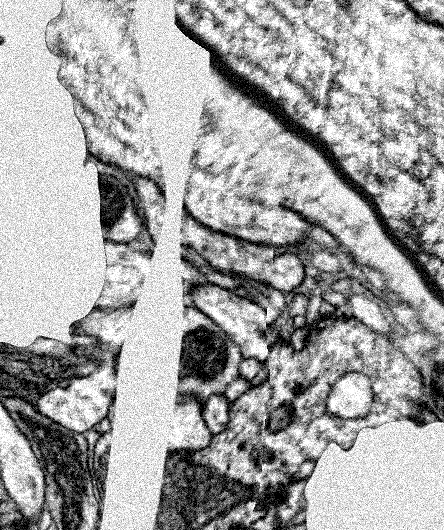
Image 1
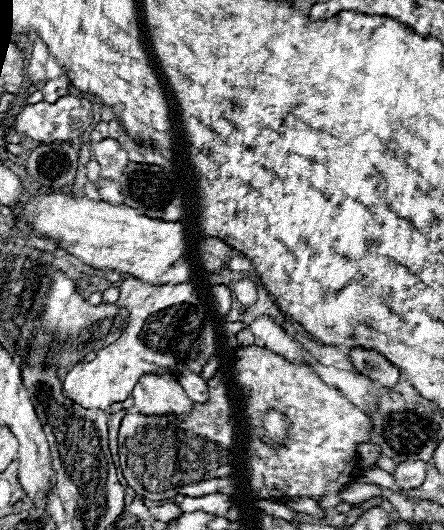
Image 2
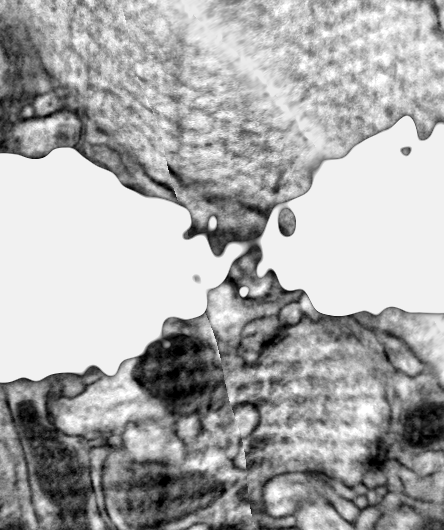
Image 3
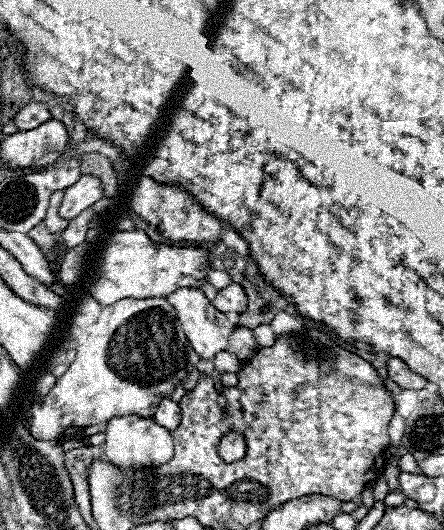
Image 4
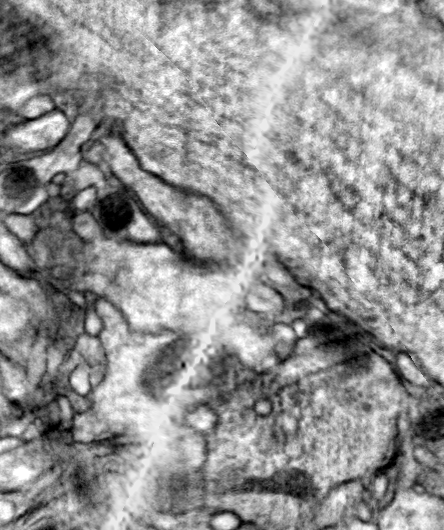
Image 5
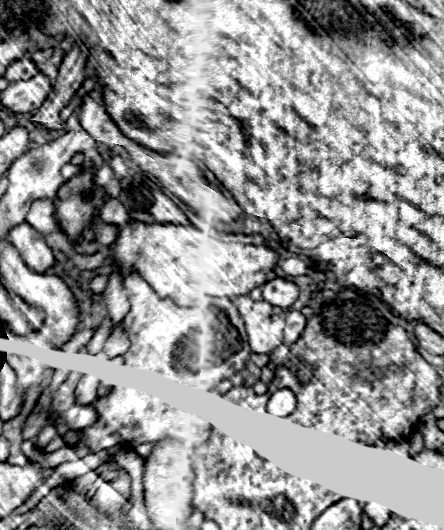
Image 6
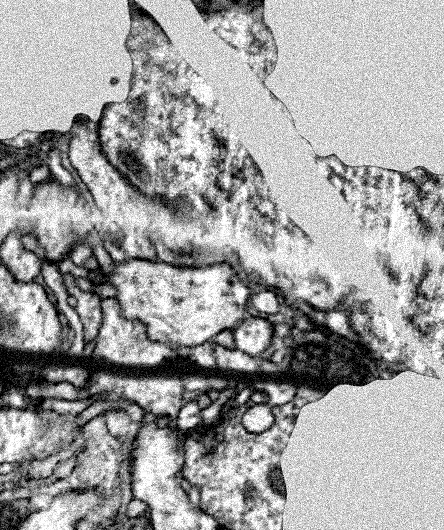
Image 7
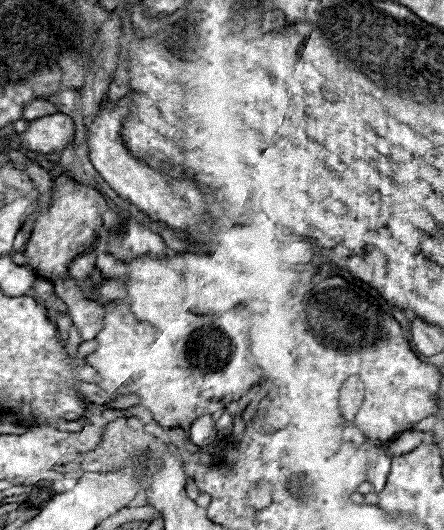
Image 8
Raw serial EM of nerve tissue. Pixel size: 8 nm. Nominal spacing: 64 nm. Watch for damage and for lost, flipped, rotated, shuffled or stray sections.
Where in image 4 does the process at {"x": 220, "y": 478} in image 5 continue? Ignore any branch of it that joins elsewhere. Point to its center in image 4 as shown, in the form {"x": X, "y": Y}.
{"x": 311, "y": 422}

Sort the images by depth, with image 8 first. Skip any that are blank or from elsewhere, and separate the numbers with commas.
8, 7, 6, 5, 4, 3, 2, 1

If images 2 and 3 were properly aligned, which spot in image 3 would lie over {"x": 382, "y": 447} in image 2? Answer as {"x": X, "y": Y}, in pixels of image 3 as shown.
{"x": 396, "y": 436}

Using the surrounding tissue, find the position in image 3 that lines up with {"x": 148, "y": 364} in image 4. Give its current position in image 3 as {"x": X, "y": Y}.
{"x": 178, "y": 388}

